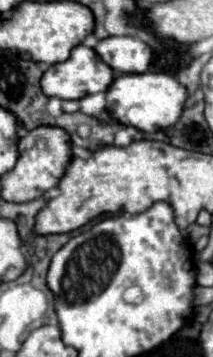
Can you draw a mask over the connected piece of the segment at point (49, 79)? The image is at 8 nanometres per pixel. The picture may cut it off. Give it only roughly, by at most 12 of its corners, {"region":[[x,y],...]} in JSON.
{"region":[[86,45],[42,75],[42,91],[82,99],[112,85],[116,71]]}

